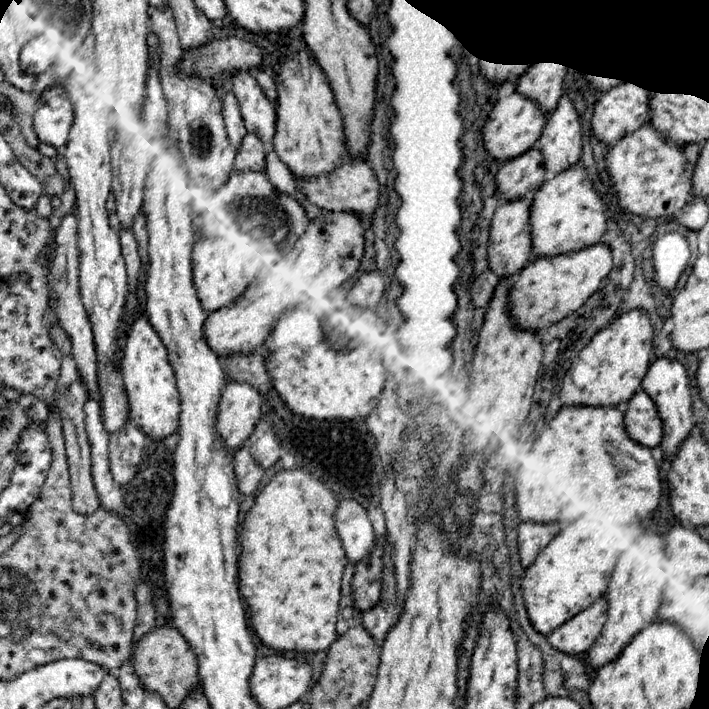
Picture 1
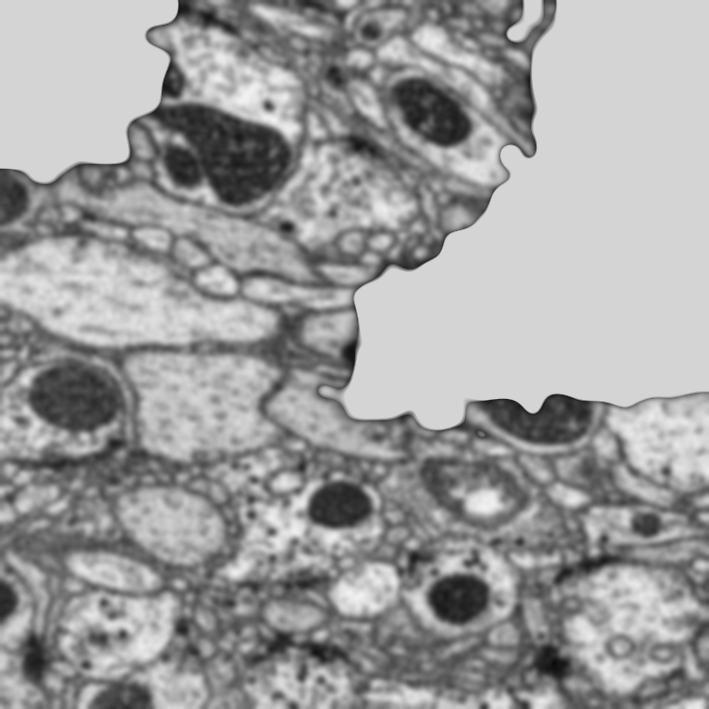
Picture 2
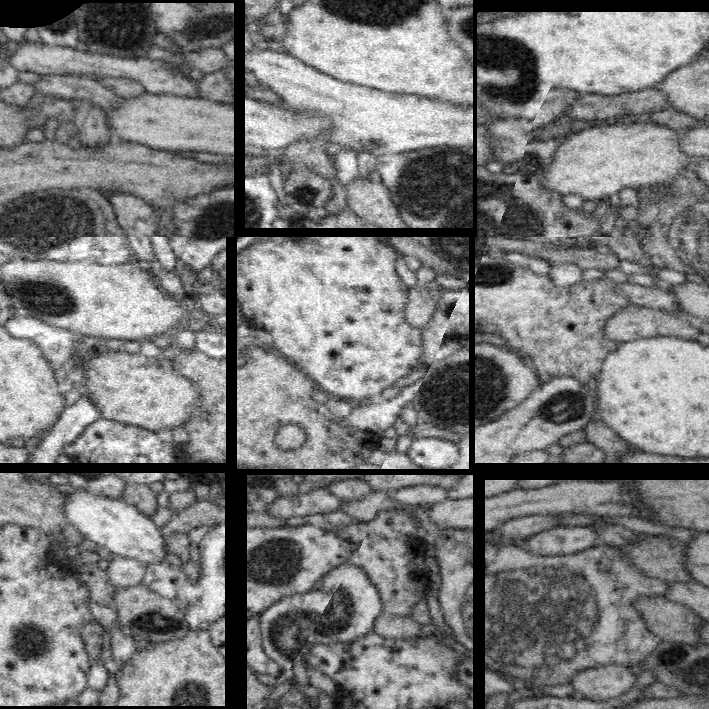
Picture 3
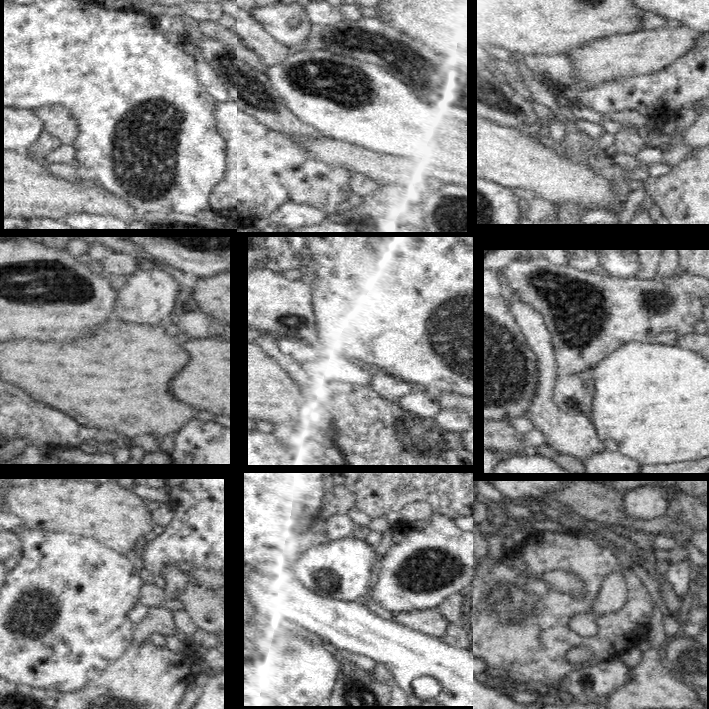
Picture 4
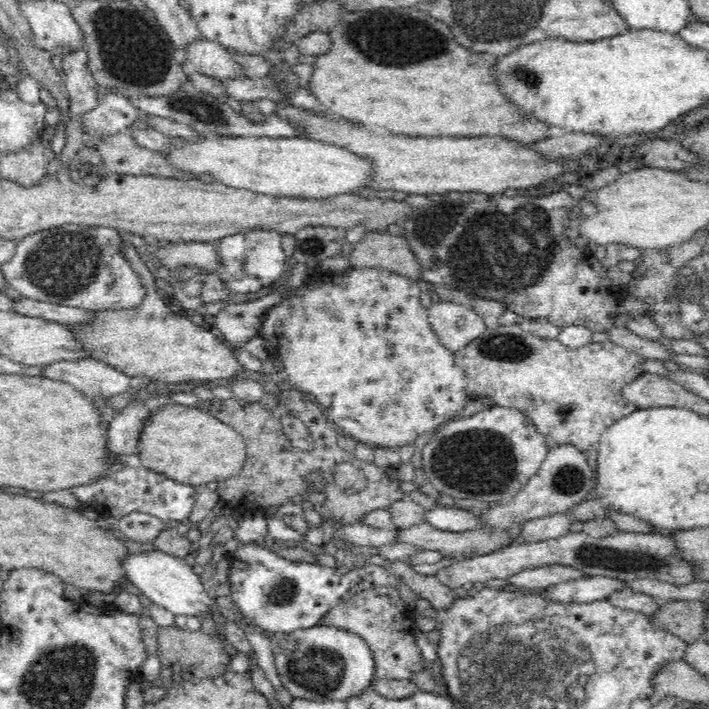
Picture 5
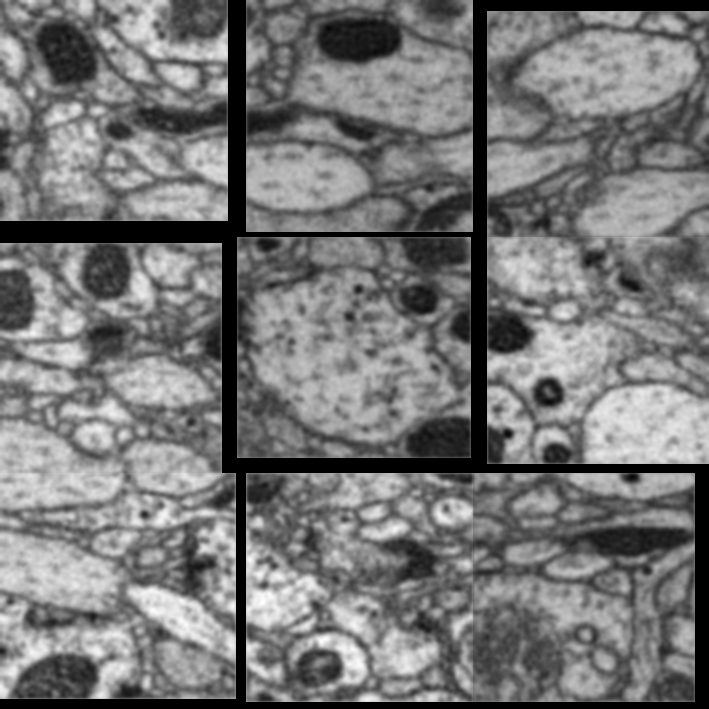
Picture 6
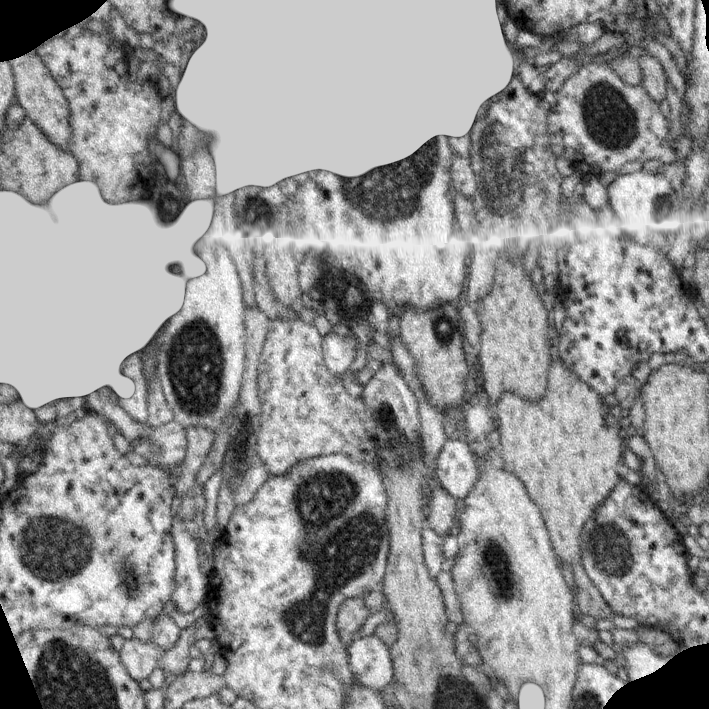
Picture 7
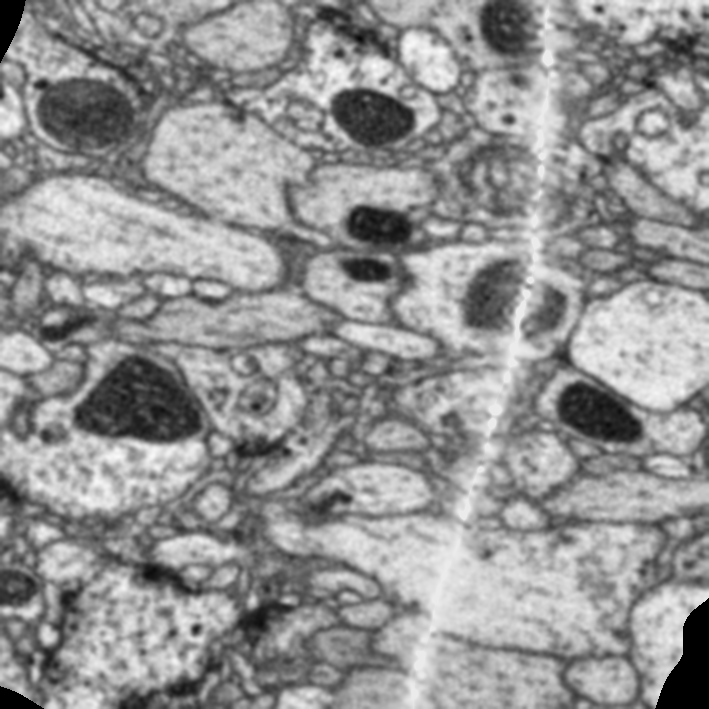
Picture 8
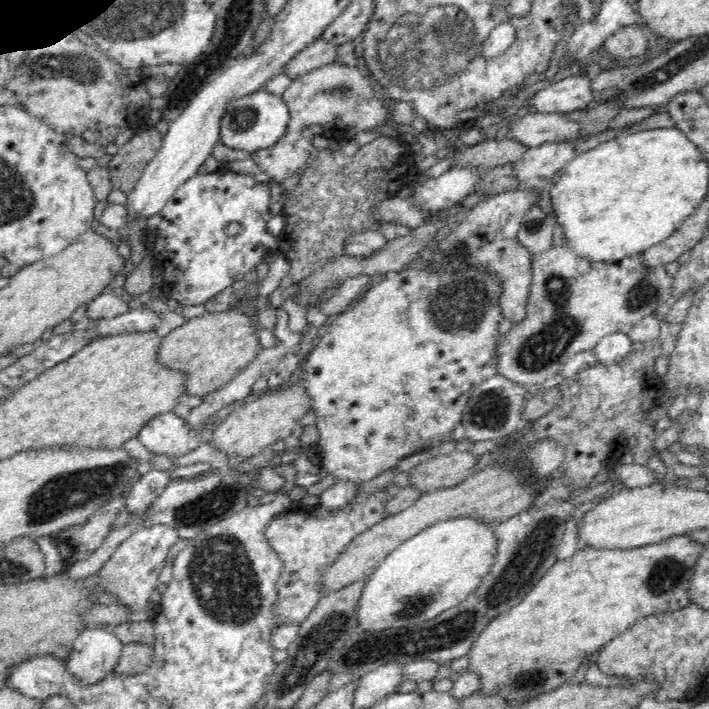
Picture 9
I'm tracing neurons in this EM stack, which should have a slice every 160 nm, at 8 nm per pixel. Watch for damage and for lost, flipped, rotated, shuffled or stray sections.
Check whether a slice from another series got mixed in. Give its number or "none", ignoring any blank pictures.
1

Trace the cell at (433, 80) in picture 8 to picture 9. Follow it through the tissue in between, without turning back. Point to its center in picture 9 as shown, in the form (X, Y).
(254, 122)

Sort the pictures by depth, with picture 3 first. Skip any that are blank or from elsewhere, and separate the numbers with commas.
3, 5, 6, 9, 4, 7, 2, 8

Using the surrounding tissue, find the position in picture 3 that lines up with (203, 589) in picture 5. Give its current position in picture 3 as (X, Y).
(180, 554)

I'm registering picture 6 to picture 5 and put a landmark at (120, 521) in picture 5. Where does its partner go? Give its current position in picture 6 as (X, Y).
(88, 533)

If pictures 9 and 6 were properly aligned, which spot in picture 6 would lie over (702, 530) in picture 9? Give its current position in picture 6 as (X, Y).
(594, 124)

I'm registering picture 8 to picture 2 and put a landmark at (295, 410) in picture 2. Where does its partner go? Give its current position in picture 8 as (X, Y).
(287, 187)

